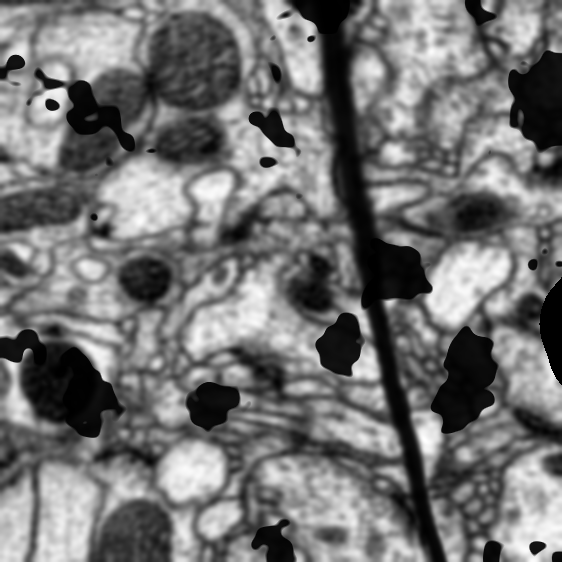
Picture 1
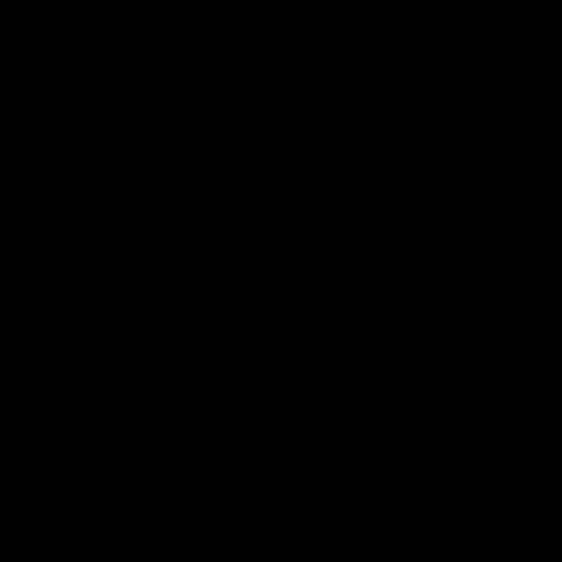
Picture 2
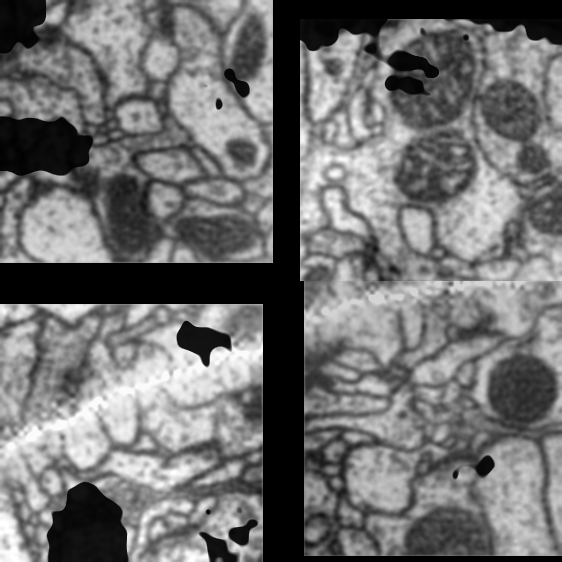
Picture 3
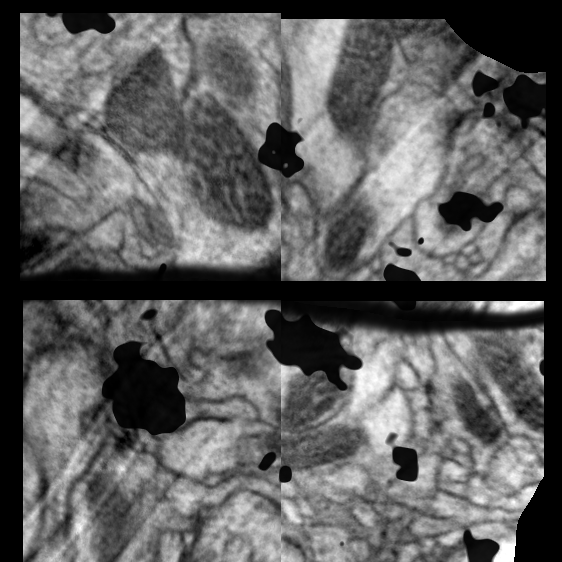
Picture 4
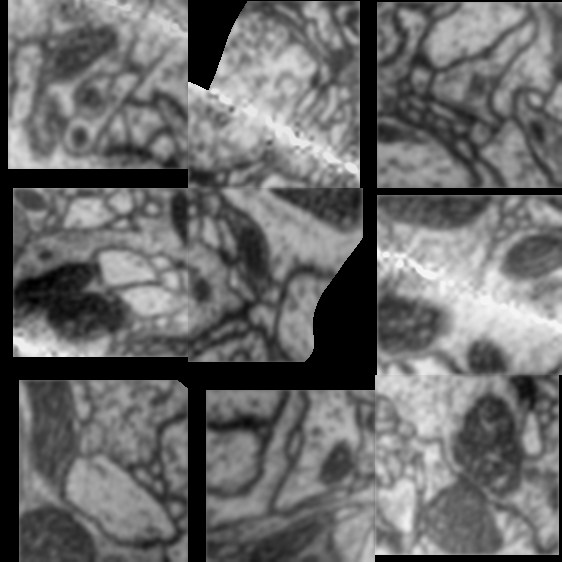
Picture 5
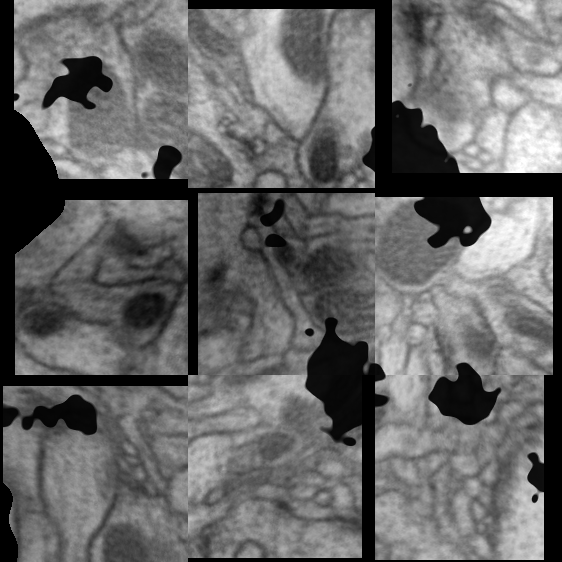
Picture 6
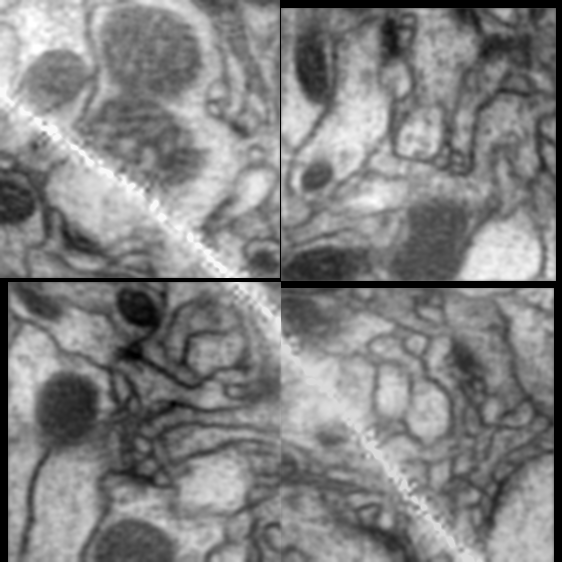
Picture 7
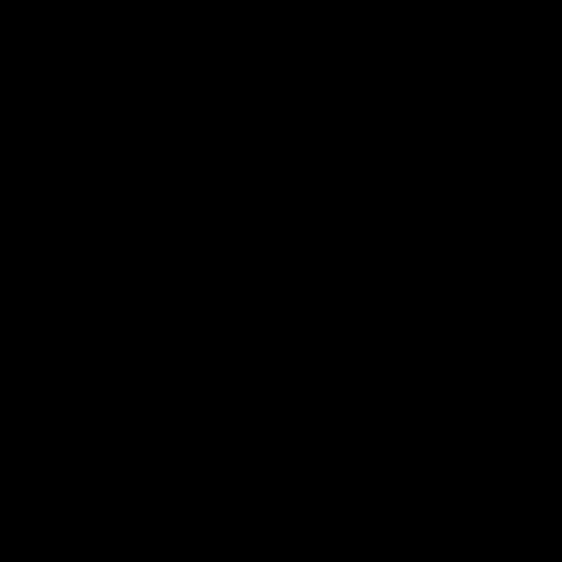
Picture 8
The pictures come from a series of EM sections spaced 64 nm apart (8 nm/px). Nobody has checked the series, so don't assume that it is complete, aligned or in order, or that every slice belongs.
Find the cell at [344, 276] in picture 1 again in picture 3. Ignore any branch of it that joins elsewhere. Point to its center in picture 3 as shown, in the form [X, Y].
[266, 216]

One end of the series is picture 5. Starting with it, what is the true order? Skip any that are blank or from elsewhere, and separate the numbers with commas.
5, 4, 6, 7, 3, 1

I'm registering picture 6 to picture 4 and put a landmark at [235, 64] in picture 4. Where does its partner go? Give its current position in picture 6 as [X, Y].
[173, 60]

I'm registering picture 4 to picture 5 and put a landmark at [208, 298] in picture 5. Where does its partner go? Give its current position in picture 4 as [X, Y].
[232, 51]

